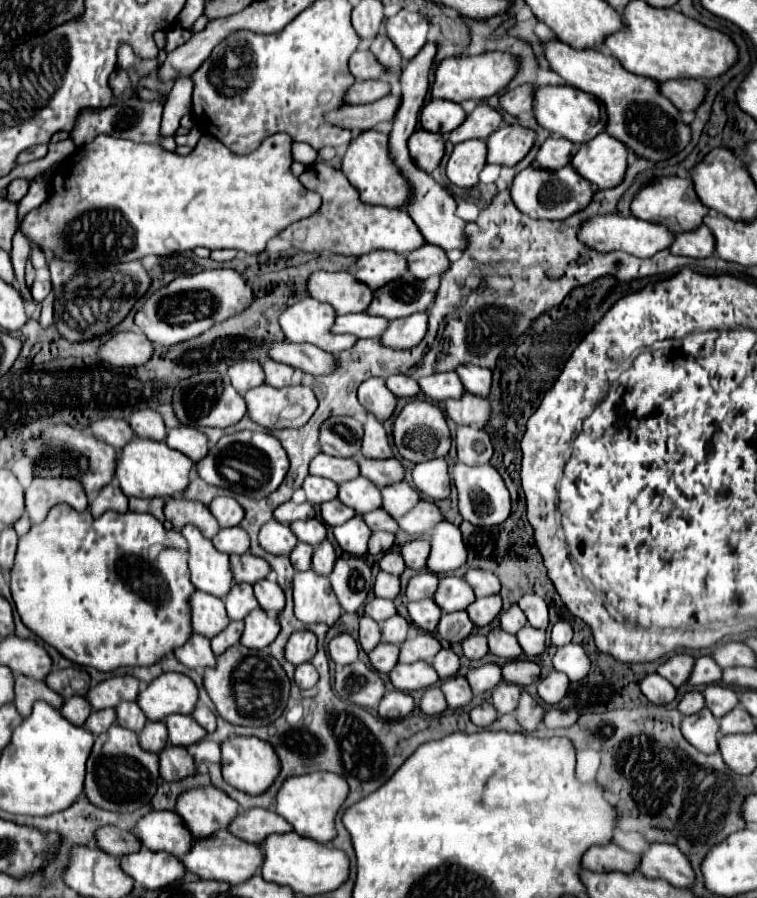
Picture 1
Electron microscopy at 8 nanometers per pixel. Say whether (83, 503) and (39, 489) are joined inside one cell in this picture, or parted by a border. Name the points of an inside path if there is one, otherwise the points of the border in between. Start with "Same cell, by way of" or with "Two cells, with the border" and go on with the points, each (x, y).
Same cell, by way of (71, 499)

